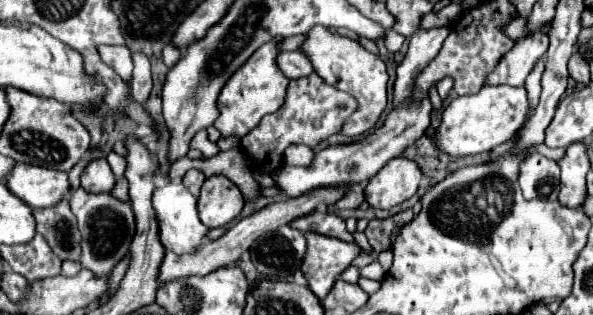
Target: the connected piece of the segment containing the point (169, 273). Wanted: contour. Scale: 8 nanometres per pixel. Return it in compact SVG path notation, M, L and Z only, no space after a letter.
M341 186L341 188L315 188L313 192L307 192L305 196L297 196L297 198L287 198L287 200L279 200L279 202L273 202L265 208L261 208L259 212L247 216L247 218L241 218L237 224L233 224L221 238L213 240L213 242L205 242L201 244L201 248L197 248L197 252L193 254L181 254L177 256L175 252L167 252L165 254L165 260L161 264L161 270L159 270L159 282L167 282L167 280L173 280L173 278L185 278L185 276L205 276L221 266L229 266L233 264L235 260L239 260L239 256L249 250L249 246L263 234L263 232L271 232L271 230L277 230L279 226L283 224L291 224L293 220L301 218L301 216L307 216L309 212L315 212L315 208L319 204L325 204L327 208L329 206L335 206L335 202L349 190L349 186Z

